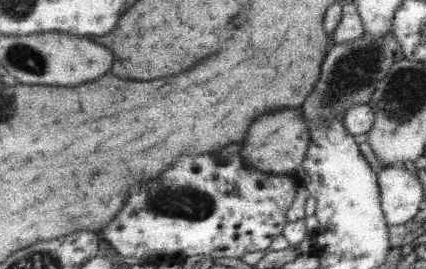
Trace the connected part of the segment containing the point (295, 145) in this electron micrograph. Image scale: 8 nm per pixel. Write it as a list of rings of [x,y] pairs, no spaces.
[[[282,108],[253,121],[239,154],[245,165],[250,168],[286,175],[286,173],[299,172],[308,155],[310,143],[312,143],[312,134],[309,133],[309,124],[302,109]]]

